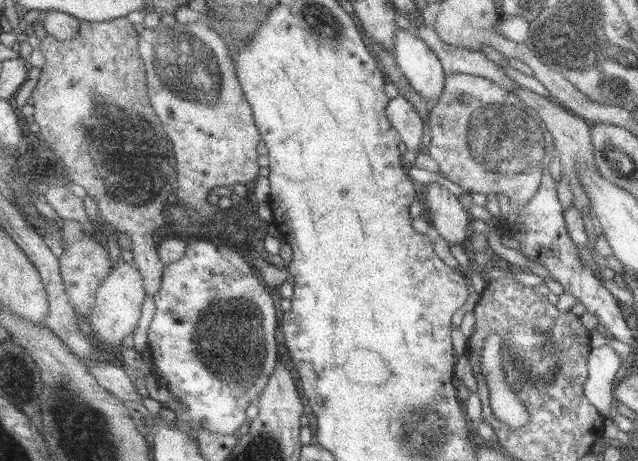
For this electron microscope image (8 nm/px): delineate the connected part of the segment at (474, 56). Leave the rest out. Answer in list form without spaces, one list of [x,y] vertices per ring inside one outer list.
[[[419,23],[414,25],[414,30],[416,35],[423,39],[435,51],[435,54],[438,54],[438,57],[442,59],[447,73],[480,76],[511,92],[515,87],[519,87],[508,76],[505,76],[504,72],[501,72],[498,66],[485,57],[481,51],[472,51],[468,48],[456,47],[446,43],[439,32],[436,31],[435,26]]]

